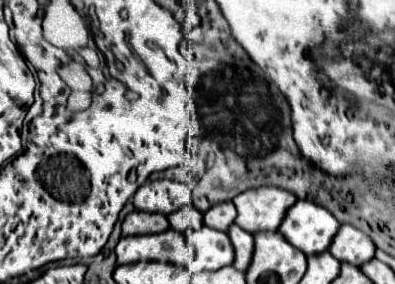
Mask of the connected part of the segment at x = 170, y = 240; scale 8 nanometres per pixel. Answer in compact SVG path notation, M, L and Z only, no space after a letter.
M166 229L154 235L122 237L116 245L118 265L136 261L168 261L188 265L192 261L192 247L182 233L176 229Z

